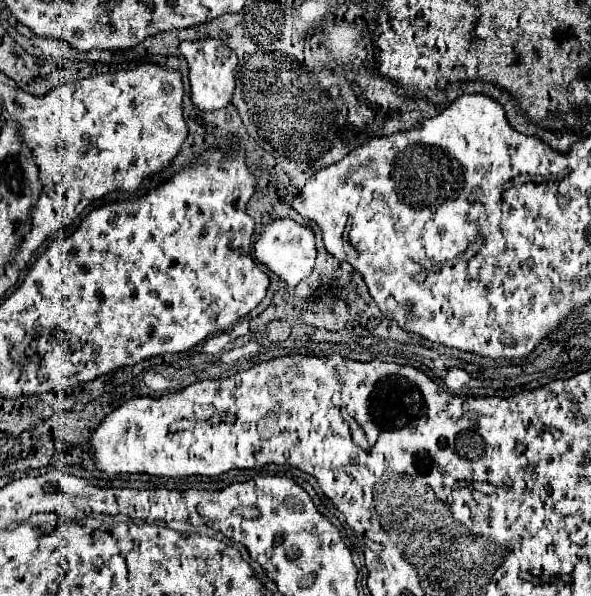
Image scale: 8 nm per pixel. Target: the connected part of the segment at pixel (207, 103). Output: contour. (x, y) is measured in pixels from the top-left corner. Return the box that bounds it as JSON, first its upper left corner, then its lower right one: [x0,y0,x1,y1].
[179,38,237,110]

